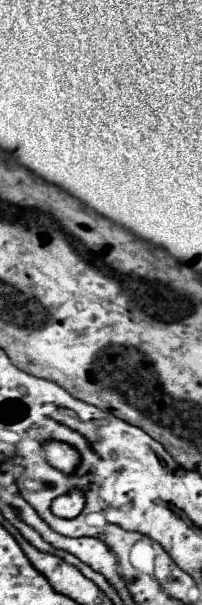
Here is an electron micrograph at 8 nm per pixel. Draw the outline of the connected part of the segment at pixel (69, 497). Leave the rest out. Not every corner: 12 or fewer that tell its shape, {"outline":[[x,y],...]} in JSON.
{"outline":[[73,490],[53,500],[51,512],[59,518],[75,518],[85,506]]}

